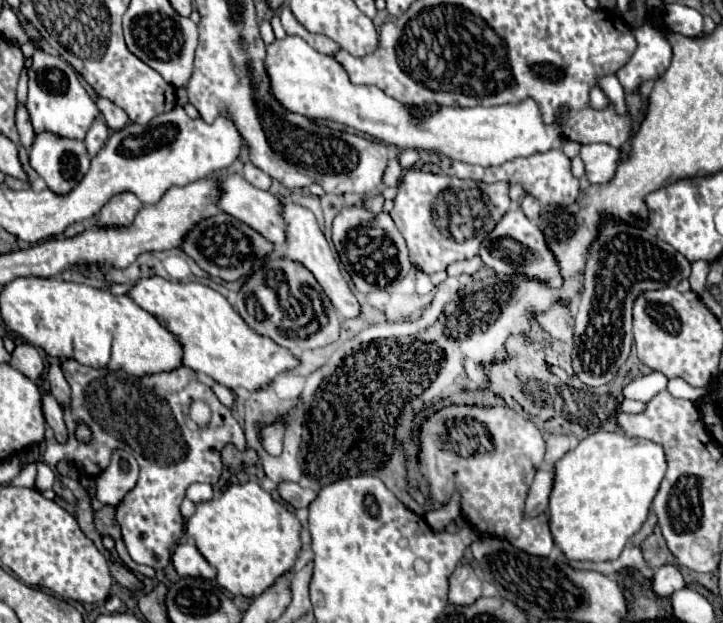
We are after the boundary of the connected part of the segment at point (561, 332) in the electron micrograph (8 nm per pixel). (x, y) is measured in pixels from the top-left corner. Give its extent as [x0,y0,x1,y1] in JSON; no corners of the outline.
[537,304,573,342]

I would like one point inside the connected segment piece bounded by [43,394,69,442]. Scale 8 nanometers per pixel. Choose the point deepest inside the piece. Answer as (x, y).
(53, 414)

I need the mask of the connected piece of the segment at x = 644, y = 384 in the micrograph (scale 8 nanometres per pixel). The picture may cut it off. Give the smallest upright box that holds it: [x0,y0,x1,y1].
[623,372,667,402]

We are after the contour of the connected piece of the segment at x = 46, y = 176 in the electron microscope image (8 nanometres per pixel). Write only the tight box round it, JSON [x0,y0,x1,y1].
[29,134,89,196]

